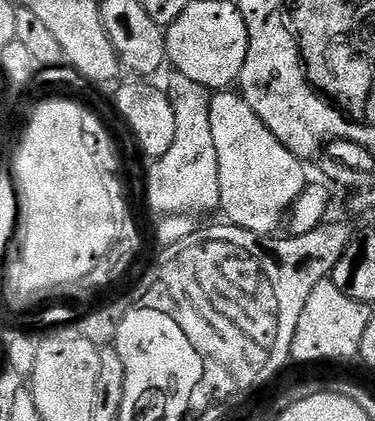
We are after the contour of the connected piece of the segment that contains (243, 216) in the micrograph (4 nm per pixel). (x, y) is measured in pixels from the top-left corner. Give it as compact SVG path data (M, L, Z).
M222 90L212 96L210 106L210 128L216 146L219 166L219 209L229 223L238 228L250 230L260 235L273 235L275 229L283 225L292 204L301 196L308 185L305 165L292 151L286 150L274 134L239 93Z

